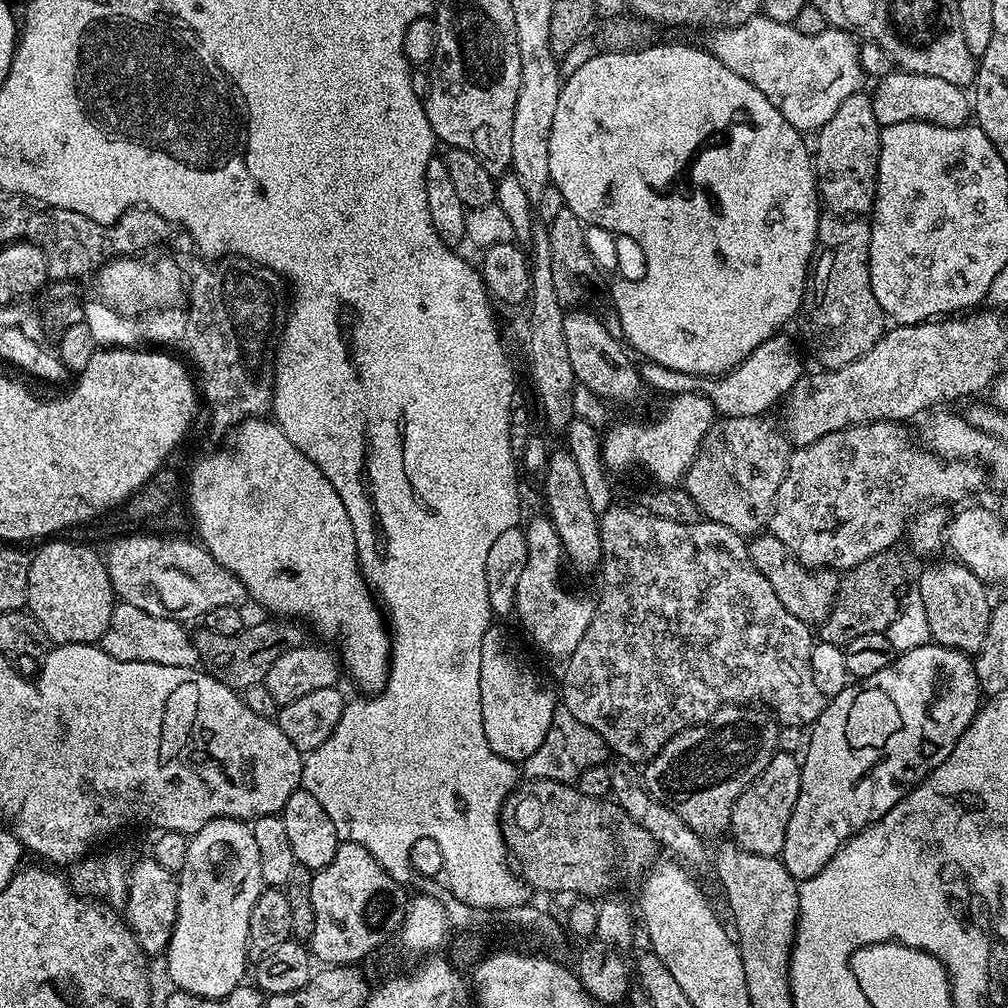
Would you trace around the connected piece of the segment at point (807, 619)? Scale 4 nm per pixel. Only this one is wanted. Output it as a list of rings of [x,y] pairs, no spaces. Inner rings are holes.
[[[756,534],[748,544],[748,553],[754,566],[774,586],[774,594],[778,594],[778,602],[794,614],[803,624],[819,626],[827,620],[834,606],[836,591],[840,585],[841,573],[831,568],[807,568],[796,555],[778,538],[771,534]]]

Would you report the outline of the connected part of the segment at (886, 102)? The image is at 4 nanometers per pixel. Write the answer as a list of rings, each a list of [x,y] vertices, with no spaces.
[[[893,70],[879,77],[875,84],[877,86],[871,93],[871,106],[874,108],[875,120],[881,127],[910,120],[924,120],[929,124],[959,128],[969,121],[972,114],[972,102],[967,91],[934,75]]]

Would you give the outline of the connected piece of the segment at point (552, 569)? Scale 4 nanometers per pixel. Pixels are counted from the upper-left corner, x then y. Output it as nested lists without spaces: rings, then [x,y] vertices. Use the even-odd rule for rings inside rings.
[[[547,515],[534,517],[523,531],[526,540],[526,566],[523,567],[522,578],[518,581],[514,616],[520,619],[529,638],[546,655],[567,658],[572,655],[578,642],[582,642],[586,626],[590,626],[593,601],[564,589],[564,584],[560,581],[560,567],[566,564],[564,544]]]

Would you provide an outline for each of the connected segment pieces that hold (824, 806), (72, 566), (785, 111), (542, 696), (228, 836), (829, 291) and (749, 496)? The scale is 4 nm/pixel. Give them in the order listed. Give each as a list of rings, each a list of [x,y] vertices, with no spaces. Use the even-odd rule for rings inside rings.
[[[935,642],[918,646],[918,650],[899,653],[896,659],[890,662],[890,666],[886,666],[886,670],[878,670],[878,674],[870,674],[857,679],[855,682],[849,683],[846,690],[842,690],[836,696],[831,697],[820,717],[810,728],[808,747],[802,753],[802,763],[800,765],[798,802],[794,802],[794,814],[790,814],[790,826],[786,826],[786,842],[782,842],[782,850],[779,854],[779,859],[783,860],[786,870],[792,877],[797,882],[808,880],[818,870],[822,870],[826,866],[826,862],[830,862],[830,858],[834,858],[834,854],[838,854],[840,847],[851,836],[857,836],[863,828],[886,815],[905,794],[915,788],[916,785],[921,784],[935,768],[942,766],[942,762],[946,762],[946,758],[950,758],[958,738],[962,738],[962,734],[970,726],[970,722],[981,707],[980,683],[976,677],[973,657],[969,653],[959,652]]]
[[[64,538],[41,543],[28,560],[27,611],[42,624],[53,645],[96,644],[110,626],[114,607],[108,565],[94,549],[60,539]]]
[[[761,14],[733,28],[715,29],[710,36],[706,43],[707,51],[718,58],[722,66],[734,70],[734,74],[746,78],[746,82],[762,90],[762,94],[766,94],[770,103],[780,111],[782,118],[786,118],[786,122],[790,122],[790,126],[797,128],[800,133],[819,130],[826,122],[830,122],[830,118],[834,118],[834,110],[838,110],[838,106],[842,106],[850,94],[861,91],[859,49],[851,35],[828,32],[813,36],[798,34],[798,30],[791,24],[774,22]]]
[[[493,624],[482,638],[481,673],[479,694],[482,695],[482,720],[486,740],[499,757],[513,762],[523,762],[536,752],[551,726],[552,716],[558,705],[555,685],[542,682],[519,640],[504,626]]]
[[[220,816],[202,826],[202,830],[191,833],[186,850],[186,866],[182,866],[176,880],[176,921],[166,949],[168,976],[179,991],[217,1000],[231,994],[242,983],[245,979],[244,967],[250,964],[250,910],[254,910],[254,902],[258,902],[261,890],[258,846],[247,823]]]
[[[824,214],[816,243],[818,255],[810,268],[798,325],[804,344],[821,369],[841,368],[866,354],[886,331],[886,317],[870,286],[868,247],[872,225],[856,214]]]
[[[767,415],[752,417],[720,416],[713,419],[710,430],[700,443],[694,462],[684,473],[682,487],[697,503],[699,515],[705,521],[721,524],[741,534],[756,534],[769,527],[776,495],[788,469],[790,441]]]

